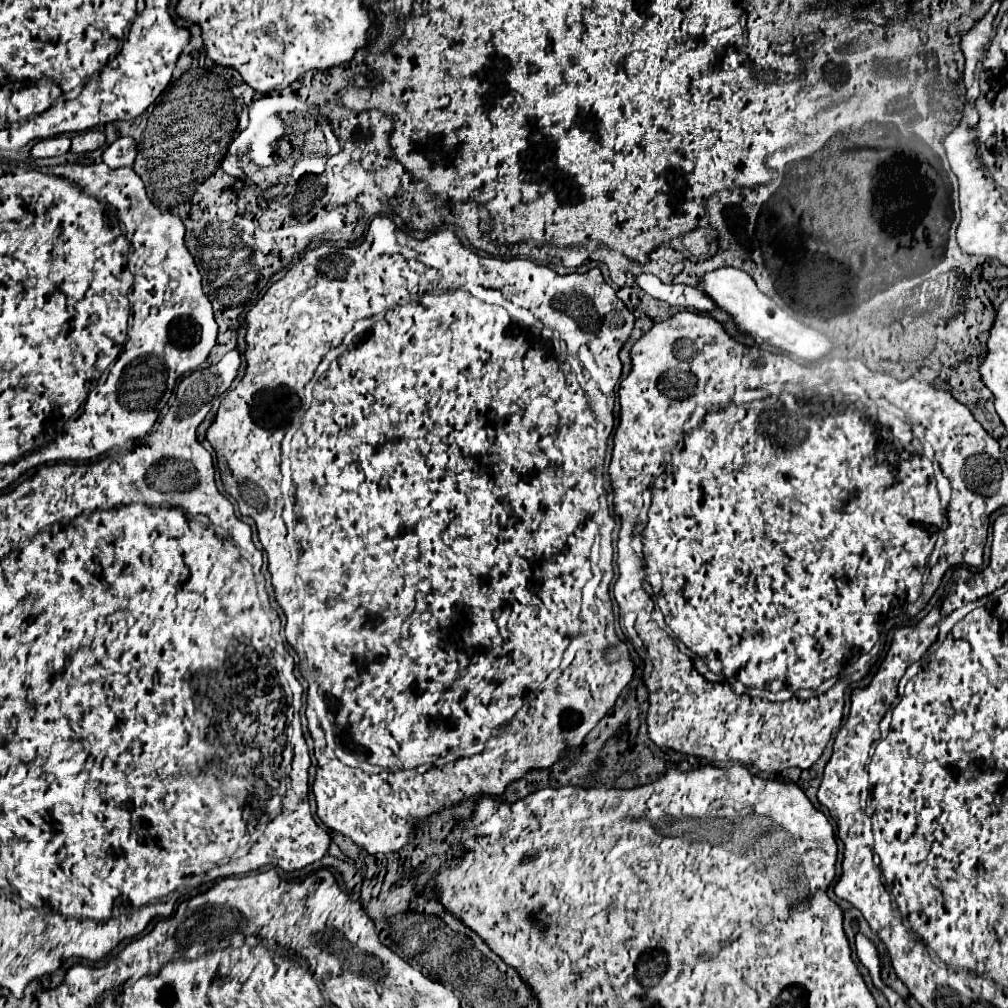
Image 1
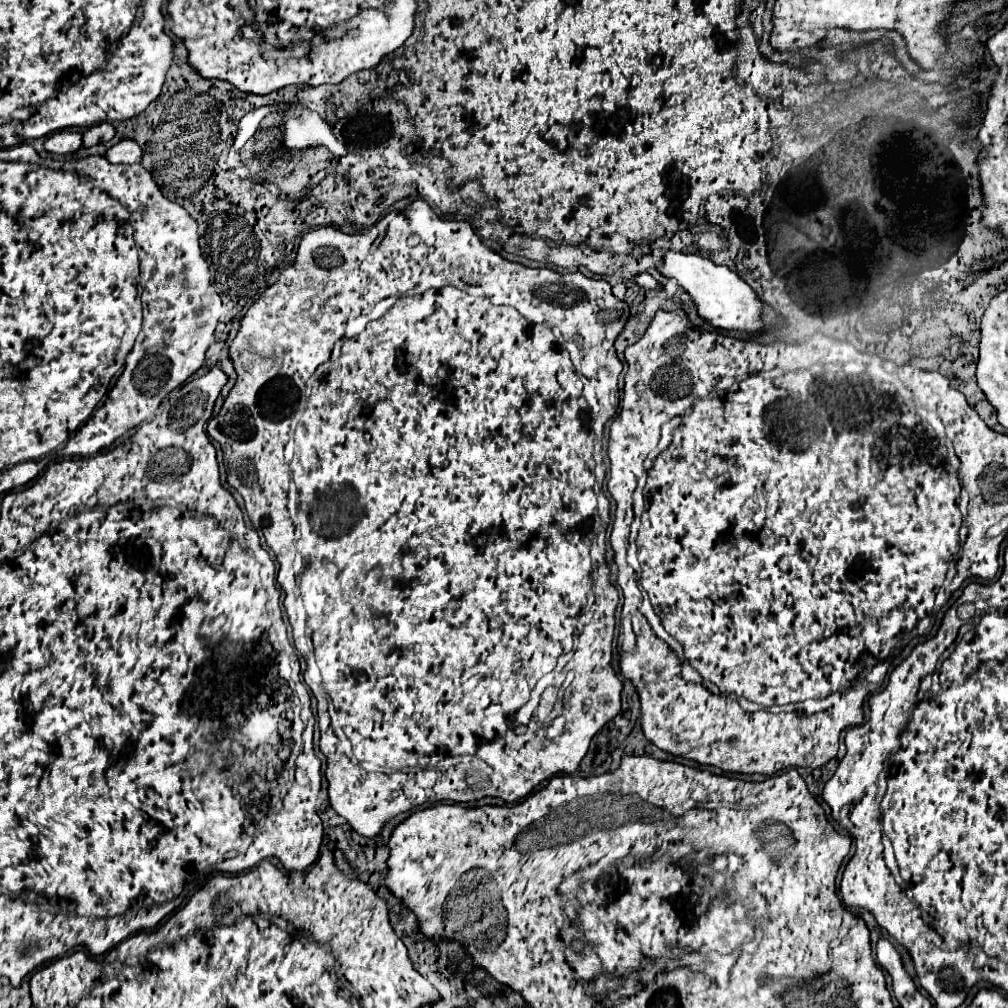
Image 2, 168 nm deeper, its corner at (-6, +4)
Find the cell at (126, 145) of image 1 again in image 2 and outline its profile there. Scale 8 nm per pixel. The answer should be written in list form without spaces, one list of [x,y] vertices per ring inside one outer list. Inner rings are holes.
[[[121,140],[115,146],[111,146],[105,154],[105,158],[113,164],[135,164],[141,162],[143,150],[135,140]]]

